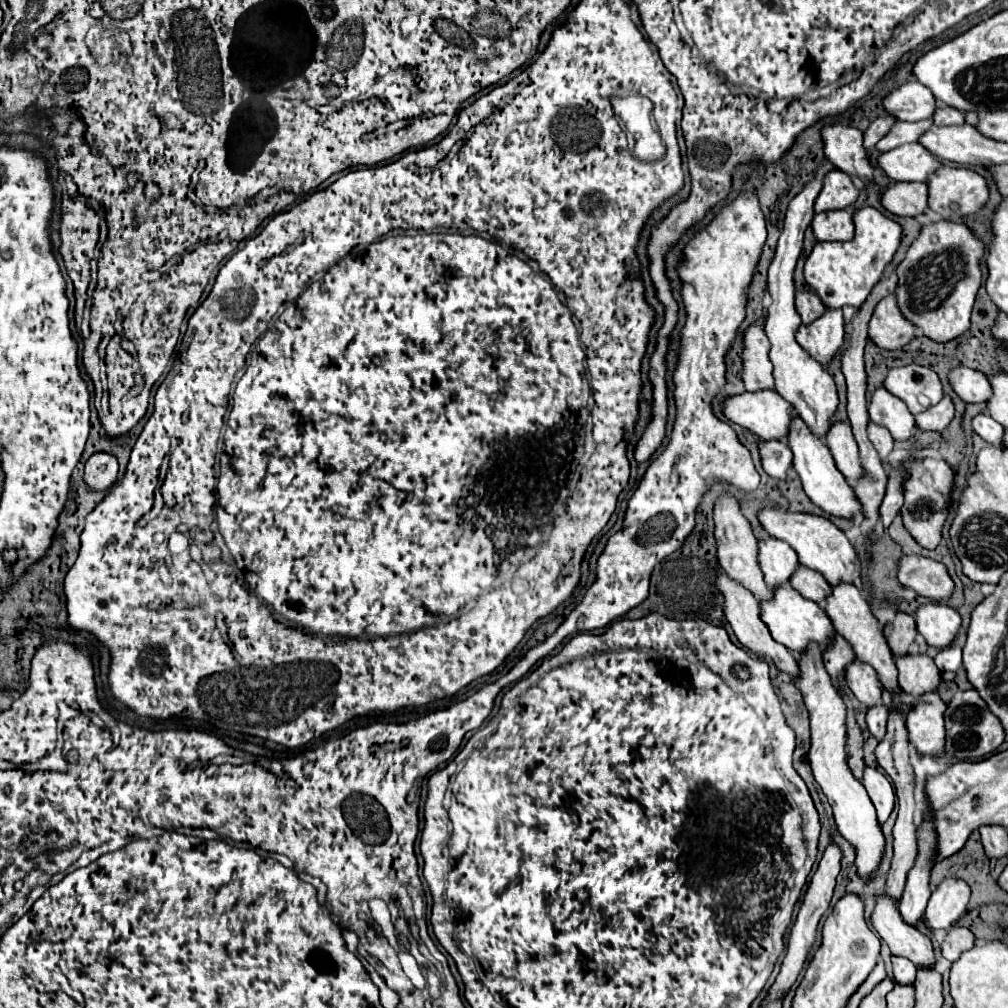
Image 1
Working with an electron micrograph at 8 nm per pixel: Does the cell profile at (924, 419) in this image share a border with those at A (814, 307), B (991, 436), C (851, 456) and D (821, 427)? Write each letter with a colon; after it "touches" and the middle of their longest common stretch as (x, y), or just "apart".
A: apart
B: apart
C: apart
D: apart

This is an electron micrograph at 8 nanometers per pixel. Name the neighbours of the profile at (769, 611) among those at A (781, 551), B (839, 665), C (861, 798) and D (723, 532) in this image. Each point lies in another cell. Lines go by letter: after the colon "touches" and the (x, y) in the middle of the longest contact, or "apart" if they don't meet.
A: touches (779, 585)
B: touches (829, 643)
C: touches (812, 643)
D: touches (769, 597)

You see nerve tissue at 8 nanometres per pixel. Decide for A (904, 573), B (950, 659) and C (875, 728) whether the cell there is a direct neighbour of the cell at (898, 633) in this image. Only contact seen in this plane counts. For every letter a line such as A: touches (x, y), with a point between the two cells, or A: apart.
A: apart
B: apart
C: apart

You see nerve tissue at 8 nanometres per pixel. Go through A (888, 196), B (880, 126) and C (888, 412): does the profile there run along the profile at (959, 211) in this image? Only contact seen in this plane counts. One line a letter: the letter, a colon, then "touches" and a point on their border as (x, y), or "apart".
A: touches (927, 197)
B: apart
C: apart

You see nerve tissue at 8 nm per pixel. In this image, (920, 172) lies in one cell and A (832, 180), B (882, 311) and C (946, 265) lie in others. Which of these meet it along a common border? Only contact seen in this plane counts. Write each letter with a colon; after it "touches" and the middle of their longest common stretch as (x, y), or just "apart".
A: apart
B: apart
C: apart

